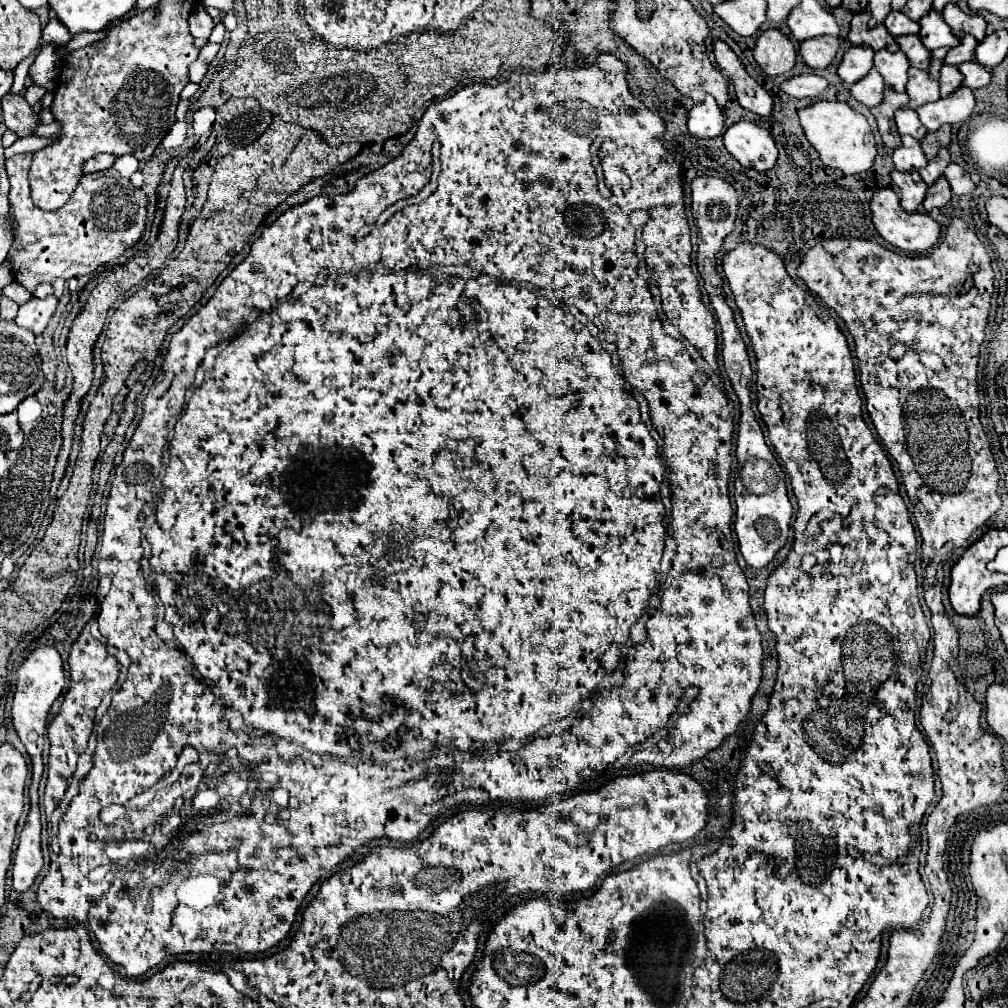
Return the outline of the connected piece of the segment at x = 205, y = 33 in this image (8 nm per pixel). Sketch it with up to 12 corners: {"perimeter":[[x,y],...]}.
{"perimeter":[[200,9],[188,17],[190,35],[208,39],[214,23]]}

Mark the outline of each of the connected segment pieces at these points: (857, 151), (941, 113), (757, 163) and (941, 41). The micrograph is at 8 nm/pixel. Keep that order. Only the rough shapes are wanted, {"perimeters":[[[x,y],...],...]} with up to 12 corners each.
{"perimeters":[[[816,101],[798,117],[824,165],[866,173],[876,139],[848,103]],[[972,89],[922,105],[916,113],[928,131],[966,121],[974,111]],[[750,121],[724,133],[724,145],[750,169],[772,169],[774,137]],[[936,11],[922,17],[920,39],[930,51],[956,47],[950,33]]]}

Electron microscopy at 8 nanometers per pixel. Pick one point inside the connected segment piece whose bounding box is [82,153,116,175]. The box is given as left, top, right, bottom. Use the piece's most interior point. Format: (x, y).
(100, 162)

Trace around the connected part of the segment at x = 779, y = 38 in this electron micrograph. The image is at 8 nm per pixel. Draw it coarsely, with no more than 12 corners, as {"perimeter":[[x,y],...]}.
{"perimeter":[[778,29],[764,31],[754,59],[770,77],[796,63],[792,41]]}

